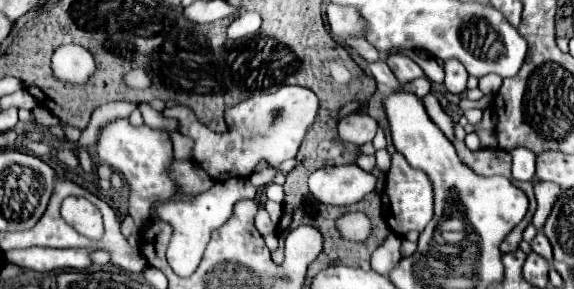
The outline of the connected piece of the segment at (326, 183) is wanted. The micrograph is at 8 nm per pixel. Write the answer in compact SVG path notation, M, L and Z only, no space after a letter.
M350 164L346 168L342 166L324 166L316 170L310 176L310 192L324 204L334 204L334 206L350 206L360 202L366 194L374 192L376 188L376 178L370 172L364 172L356 164Z

